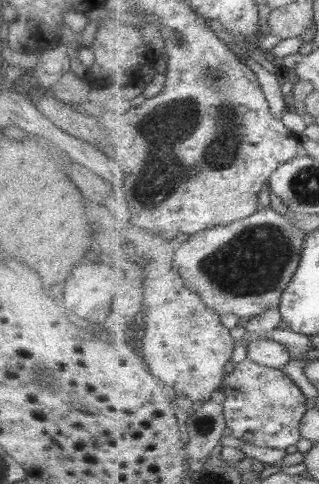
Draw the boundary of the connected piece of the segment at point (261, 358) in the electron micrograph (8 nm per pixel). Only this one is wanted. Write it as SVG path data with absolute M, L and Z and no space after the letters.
M259 338L248 343L248 358L259 365L281 369L292 360L289 350L274 339Z

